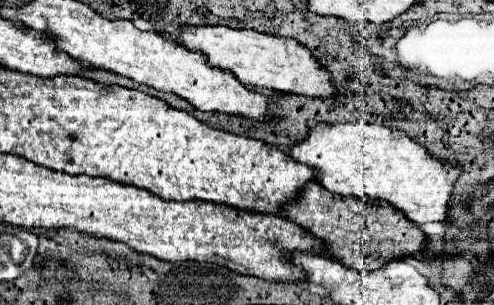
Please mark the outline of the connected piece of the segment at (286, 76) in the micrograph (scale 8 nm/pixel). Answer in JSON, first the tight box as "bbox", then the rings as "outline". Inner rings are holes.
{"bbox":[179,26,337,98],"outline":[[[227,26],[183,28],[179,38],[185,48],[203,52],[211,66],[227,68],[247,86],[315,98],[331,98],[337,94],[337,88],[331,82],[331,72],[319,64],[307,46],[293,38],[261,34],[255,30],[231,30]]]}

